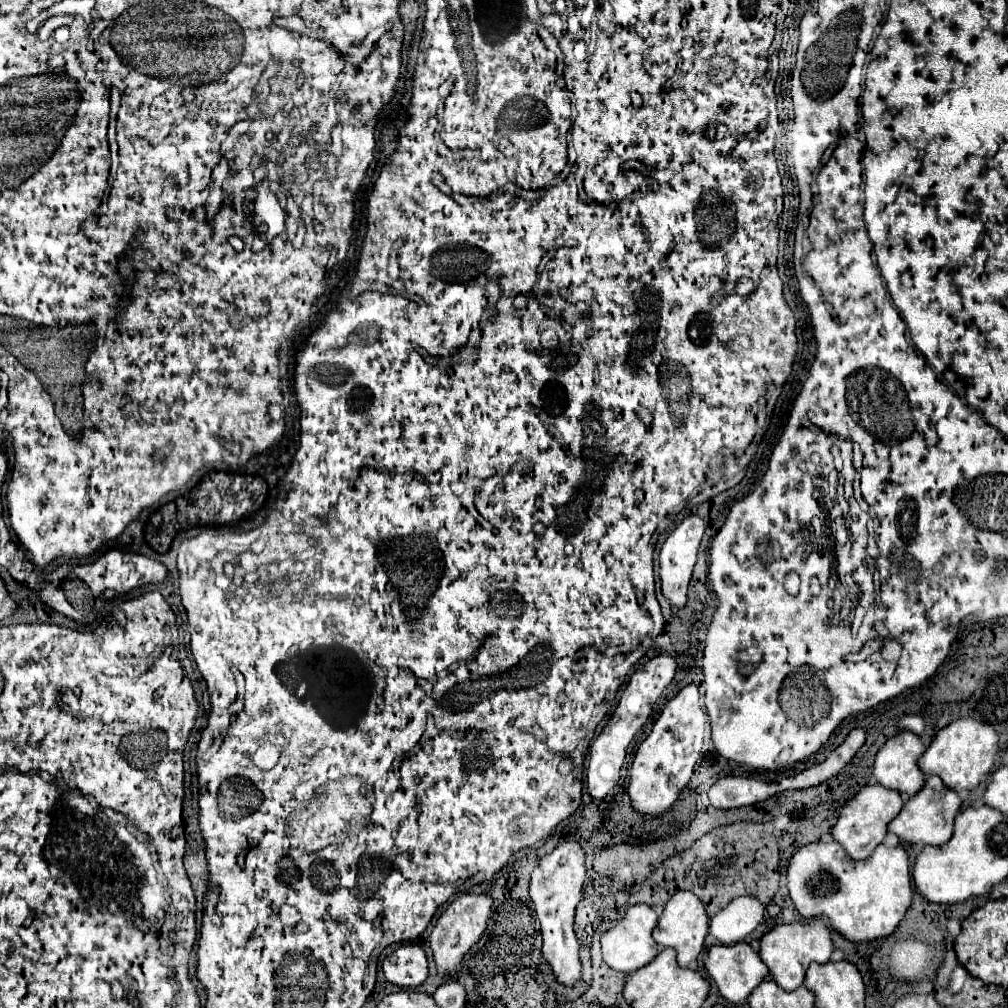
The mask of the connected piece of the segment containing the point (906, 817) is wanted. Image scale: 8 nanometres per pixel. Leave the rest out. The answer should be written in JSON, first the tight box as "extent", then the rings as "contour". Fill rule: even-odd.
{"extent":[889,776,961,846],"contour":[[[929,776],[925,780],[925,786],[911,800],[905,802],[901,814],[889,824],[889,832],[895,832],[903,842],[909,844],[923,842],[931,846],[941,846],[949,842],[953,836],[953,822],[959,808],[961,808],[961,798],[953,790],[949,790],[939,776]]]}

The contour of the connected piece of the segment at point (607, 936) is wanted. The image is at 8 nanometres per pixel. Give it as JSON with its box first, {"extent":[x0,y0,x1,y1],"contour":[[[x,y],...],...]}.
{"extent":[601,904,659,974],"contour":[[[647,904],[629,906],[629,910],[623,916],[623,920],[615,928],[611,928],[609,932],[605,932],[603,938],[601,938],[603,960],[613,970],[625,972],[625,974],[635,972],[635,970],[647,966],[659,954],[659,946],[657,946],[657,942],[651,936],[651,932],[653,932],[655,926],[657,926],[657,914],[653,912],[651,906],[647,906]]]}

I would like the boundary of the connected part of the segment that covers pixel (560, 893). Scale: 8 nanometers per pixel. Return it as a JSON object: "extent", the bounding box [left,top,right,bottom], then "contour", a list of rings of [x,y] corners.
{"extent":[529,842,585,986],"contour":[[[561,842],[551,854],[539,860],[531,876],[529,894],[535,904],[537,920],[541,922],[541,936],[543,936],[541,954],[549,962],[555,980],[563,986],[575,986],[583,976],[579,960],[579,940],[573,928],[573,914],[575,906],[581,900],[583,882],[585,882],[585,854],[577,842]]]}

